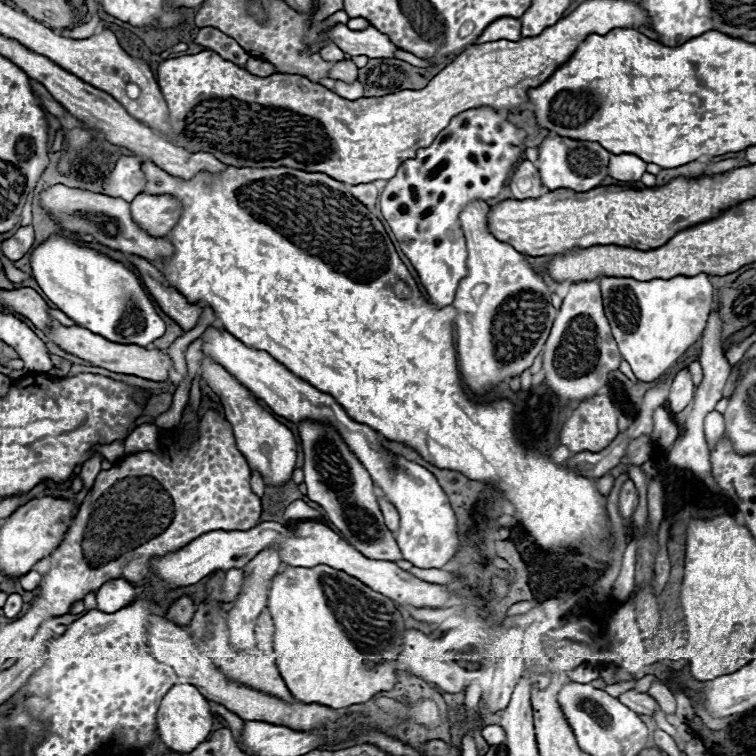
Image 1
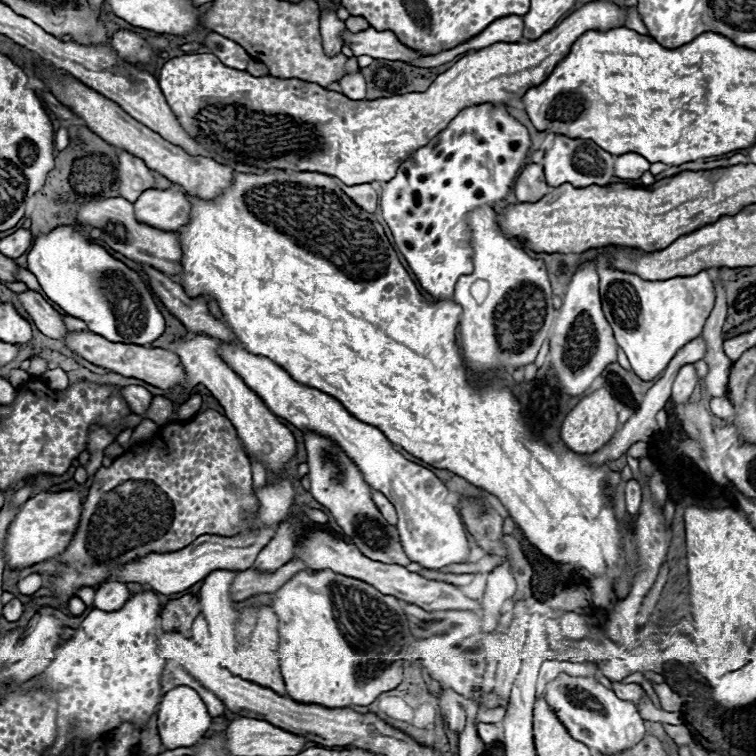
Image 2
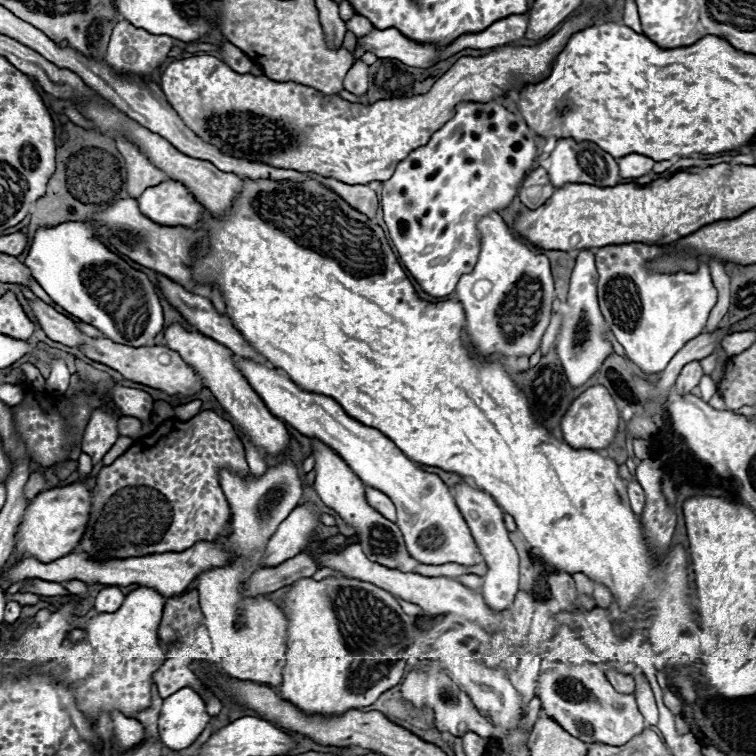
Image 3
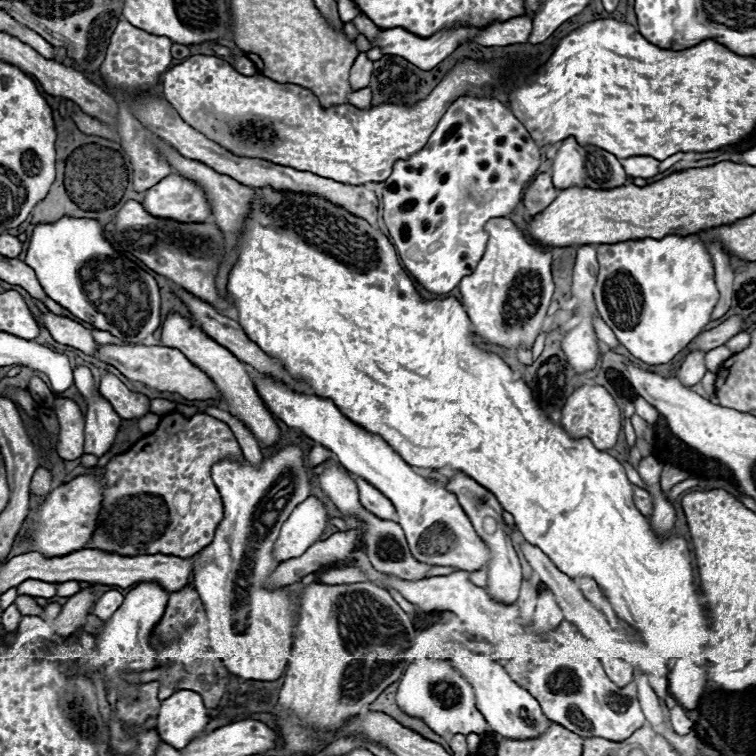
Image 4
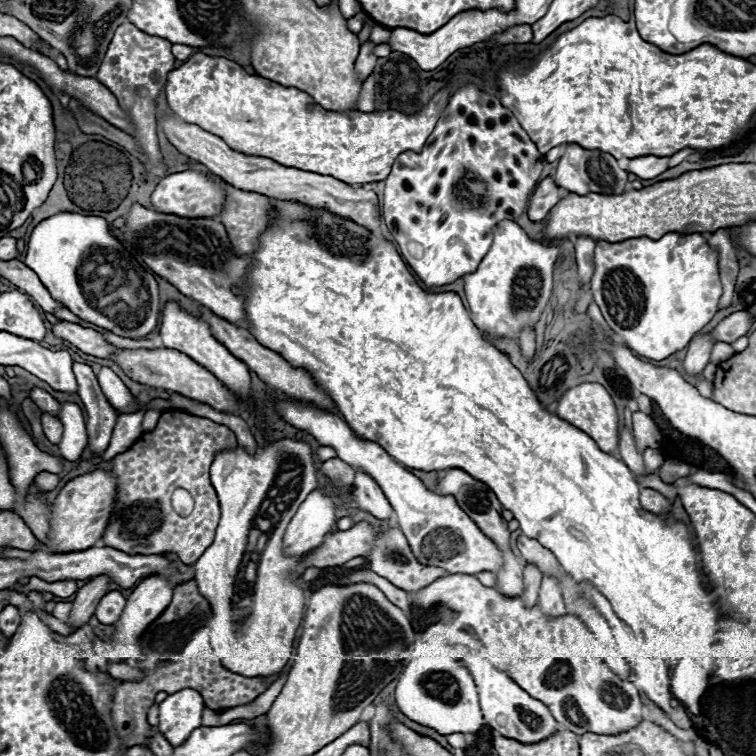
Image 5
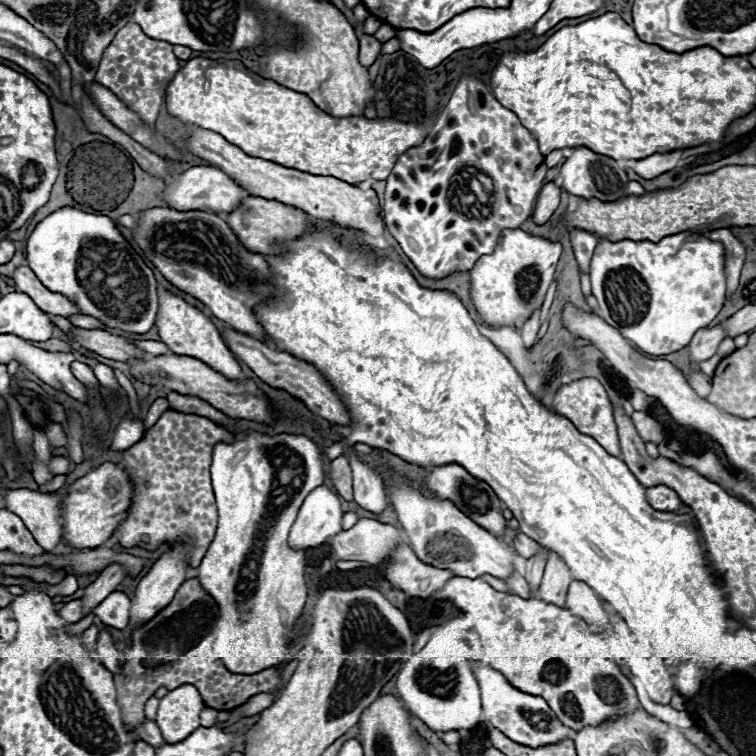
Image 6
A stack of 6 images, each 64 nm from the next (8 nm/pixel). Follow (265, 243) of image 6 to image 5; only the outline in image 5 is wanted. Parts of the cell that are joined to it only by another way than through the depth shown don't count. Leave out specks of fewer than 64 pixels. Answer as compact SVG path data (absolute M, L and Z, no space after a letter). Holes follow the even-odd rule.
M224 184L224 206L218 220L224 224L236 256L256 250L260 232L270 224L270 212L272 208L266 196Z

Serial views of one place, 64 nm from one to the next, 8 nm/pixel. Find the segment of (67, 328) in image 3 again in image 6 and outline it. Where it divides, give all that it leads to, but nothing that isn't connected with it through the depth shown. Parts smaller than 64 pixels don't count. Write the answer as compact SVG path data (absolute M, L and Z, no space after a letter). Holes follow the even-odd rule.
M74 328L74 342L78 342L82 348L110 358L110 360L120 360L120 362L128 362L132 358L142 358L148 356L146 352L138 350L136 346L124 342L124 338L120 336L112 336L104 330L84 330L84 328Z

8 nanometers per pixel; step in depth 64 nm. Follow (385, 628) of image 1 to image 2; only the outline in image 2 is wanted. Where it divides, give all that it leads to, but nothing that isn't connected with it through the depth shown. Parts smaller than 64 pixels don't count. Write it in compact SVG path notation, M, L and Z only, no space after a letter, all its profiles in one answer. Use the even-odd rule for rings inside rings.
M328 568L316 572L296 572L284 582L272 598L272 610L278 616L278 660L286 682L286 696L296 702L316 702L328 708L368 706L382 692L394 690L402 680L402 670L386 670L398 662L406 646L412 642L406 614L396 598L388 598L344 574L336 574Z

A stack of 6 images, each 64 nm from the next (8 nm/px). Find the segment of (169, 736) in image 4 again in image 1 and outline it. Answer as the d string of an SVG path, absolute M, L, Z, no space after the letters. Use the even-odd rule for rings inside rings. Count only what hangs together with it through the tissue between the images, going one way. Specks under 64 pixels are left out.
M176 684L168 690L164 696L160 710L158 710L158 734L162 742L174 750L186 754L188 750L194 750L200 742L208 738L212 730L212 712L208 700L192 686L192 684Z

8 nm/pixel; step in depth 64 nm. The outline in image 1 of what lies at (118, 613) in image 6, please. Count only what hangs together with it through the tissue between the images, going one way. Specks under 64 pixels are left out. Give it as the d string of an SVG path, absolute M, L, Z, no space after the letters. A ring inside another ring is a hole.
M116 578L112 582L106 582L96 592L96 600L98 600L98 610L116 612L136 600L136 588L128 580Z

